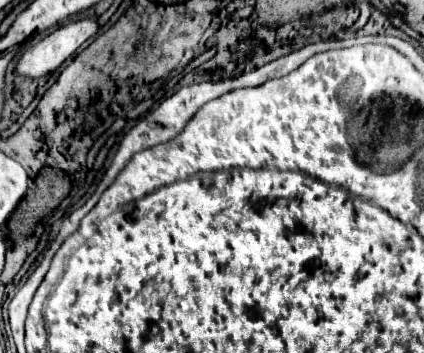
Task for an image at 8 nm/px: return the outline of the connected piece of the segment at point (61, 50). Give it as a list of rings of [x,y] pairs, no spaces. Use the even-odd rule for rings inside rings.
[[[80,18],[76,22],[54,28],[34,46],[26,48],[16,64],[16,74],[22,78],[42,78],[58,70],[66,58],[70,58],[82,42],[98,32],[98,18]]]

